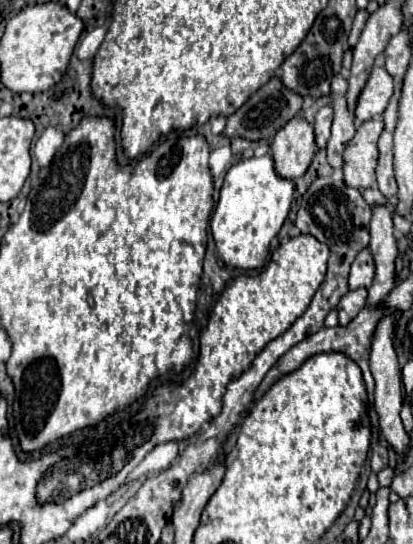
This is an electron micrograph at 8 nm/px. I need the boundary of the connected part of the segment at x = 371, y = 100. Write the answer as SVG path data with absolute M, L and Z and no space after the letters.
M372 68L370 78L358 98L358 106L354 112L356 120L364 122L382 114L392 98L392 92L394 92L392 74L388 74L386 68Z

